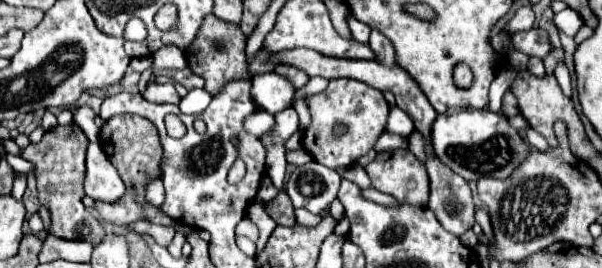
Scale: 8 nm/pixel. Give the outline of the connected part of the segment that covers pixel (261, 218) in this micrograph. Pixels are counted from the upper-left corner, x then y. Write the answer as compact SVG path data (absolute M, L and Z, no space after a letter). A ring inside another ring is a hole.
M255 200L249 208L247 208L247 216L259 226L259 242L257 242L257 252L263 250L267 238L272 234L277 226L276 222L263 210L263 202Z

